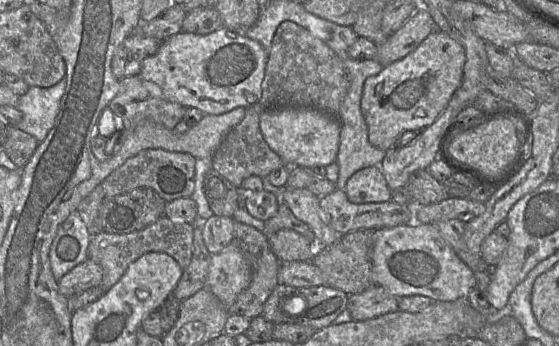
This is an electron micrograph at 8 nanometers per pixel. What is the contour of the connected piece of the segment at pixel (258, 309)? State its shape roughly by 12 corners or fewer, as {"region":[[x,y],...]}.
{"region":[[234,221],[234,237],[252,280],[228,309],[262,315],[281,261],[266,233]]}

